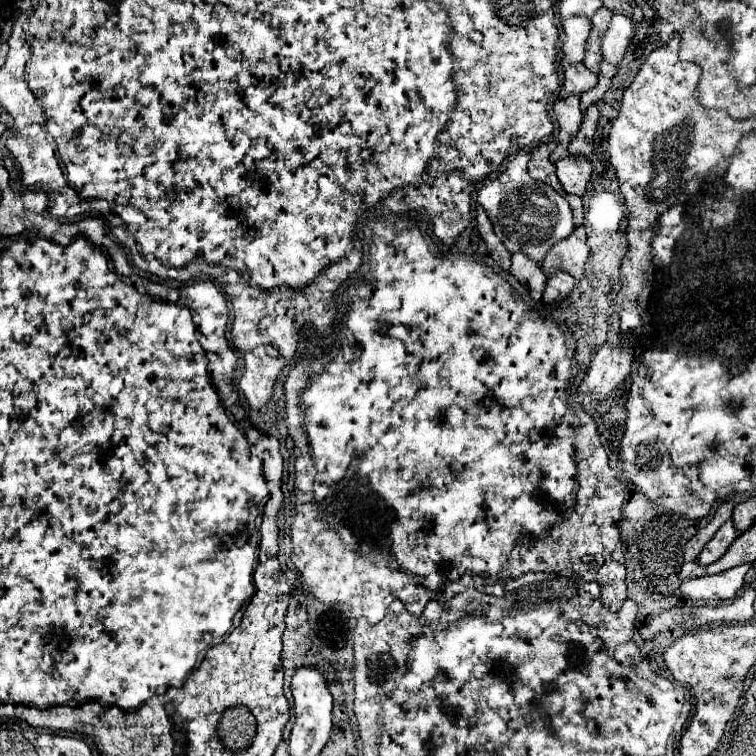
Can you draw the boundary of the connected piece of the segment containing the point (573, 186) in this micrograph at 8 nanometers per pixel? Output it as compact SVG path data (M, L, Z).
M568 155L556 163L556 177L566 193L584 197L586 185L590 181L590 161L584 155Z

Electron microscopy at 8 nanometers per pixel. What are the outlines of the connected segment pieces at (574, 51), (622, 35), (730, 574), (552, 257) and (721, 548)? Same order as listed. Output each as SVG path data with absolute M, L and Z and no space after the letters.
M570 17L562 19L562 65L582 63L584 45L590 33L590 19L586 17Z
M614 13L608 23L608 29L602 35L602 55L612 65L618 65L626 53L632 35L634 35L634 23L626 15Z
M744 563L740 567L732 567L724 573L710 575L710 577L694 577L694 579L684 579L680 589L684 595L692 599L702 599L702 601L728 601L736 597L736 593L744 585L744 575L748 573L752 565Z
M576 227L570 237L554 243L550 251L546 253L546 259L540 263L542 271L546 275L564 269L568 271L576 281L584 277L584 263L588 259L588 245L586 245L586 231L584 227Z
M726 521L720 529L718 529L718 533L706 543L706 547L702 549L702 553L700 553L700 557L698 557L698 563L702 563L702 565L706 565L706 563L714 563L716 559L720 559L724 553L726 553L726 549L732 545L732 541L738 537L738 531L734 529L734 523L732 521Z

